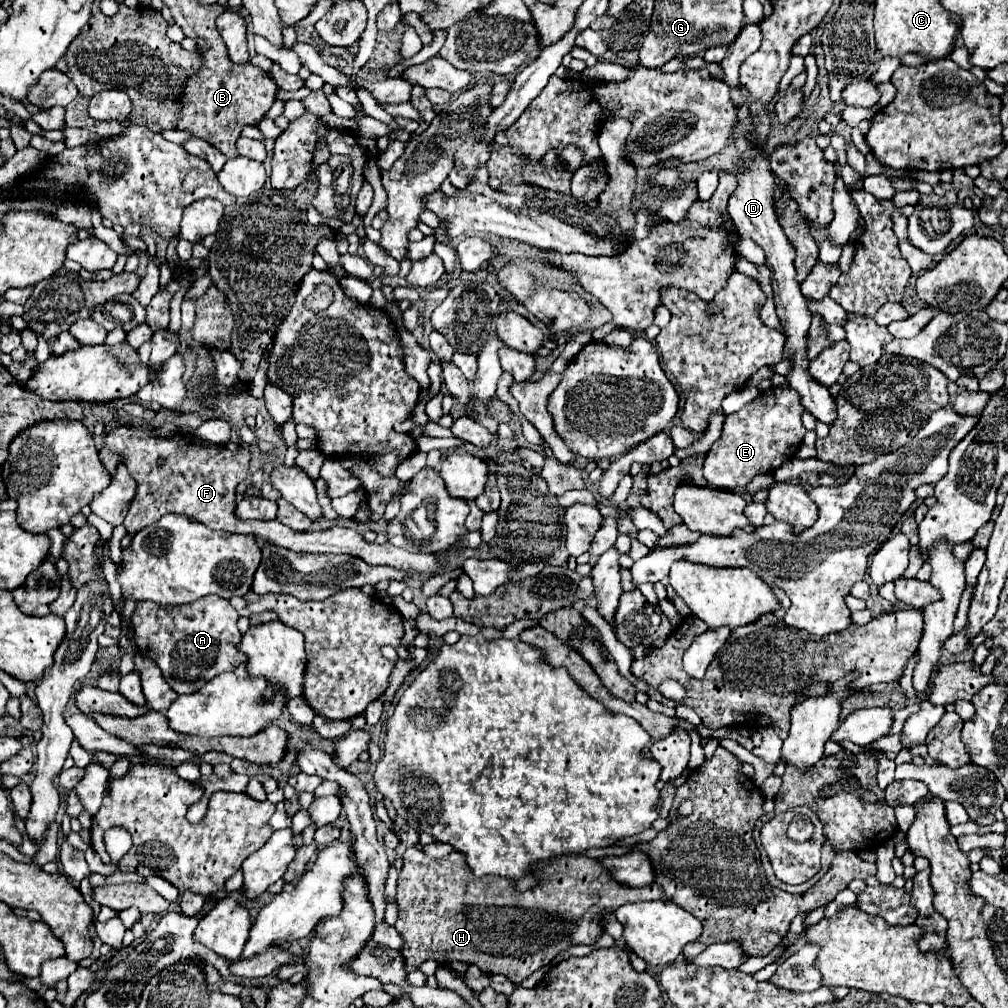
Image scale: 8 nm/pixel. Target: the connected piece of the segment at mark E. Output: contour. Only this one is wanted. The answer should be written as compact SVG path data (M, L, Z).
M772 386L760 392L742 410L728 414L722 436L704 456L702 470L708 486L724 490L740 488L746 486L756 474L772 472L772 468L776 470L784 462L792 460L806 434L806 428L802 426L802 412L804 406L792 388Z

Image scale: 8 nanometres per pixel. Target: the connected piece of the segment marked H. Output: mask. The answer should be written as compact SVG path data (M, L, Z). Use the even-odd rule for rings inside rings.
M406 848L404 852L404 866L398 876L398 920L394 928L402 936L402 956L410 970L418 968L426 960L436 960L438 964L452 964L452 962L466 962L478 966L484 974L502 974L510 978L514 984L526 980L534 970L544 968L552 962L552 958L570 946L588 944L594 946L600 936L604 934L604 914L614 914L616 908L628 902L638 900L662 900L668 902L666 894L662 894L662 886L652 882L644 888L622 886L614 882L608 870L596 860L588 856L566 856L556 858L556 862L546 862L538 868L540 884L526 892L516 892L514 886L506 878L486 876L476 878L472 870L466 866L464 854L452 852L440 860L426 856L418 848ZM592 884L598 884L594 892Z

